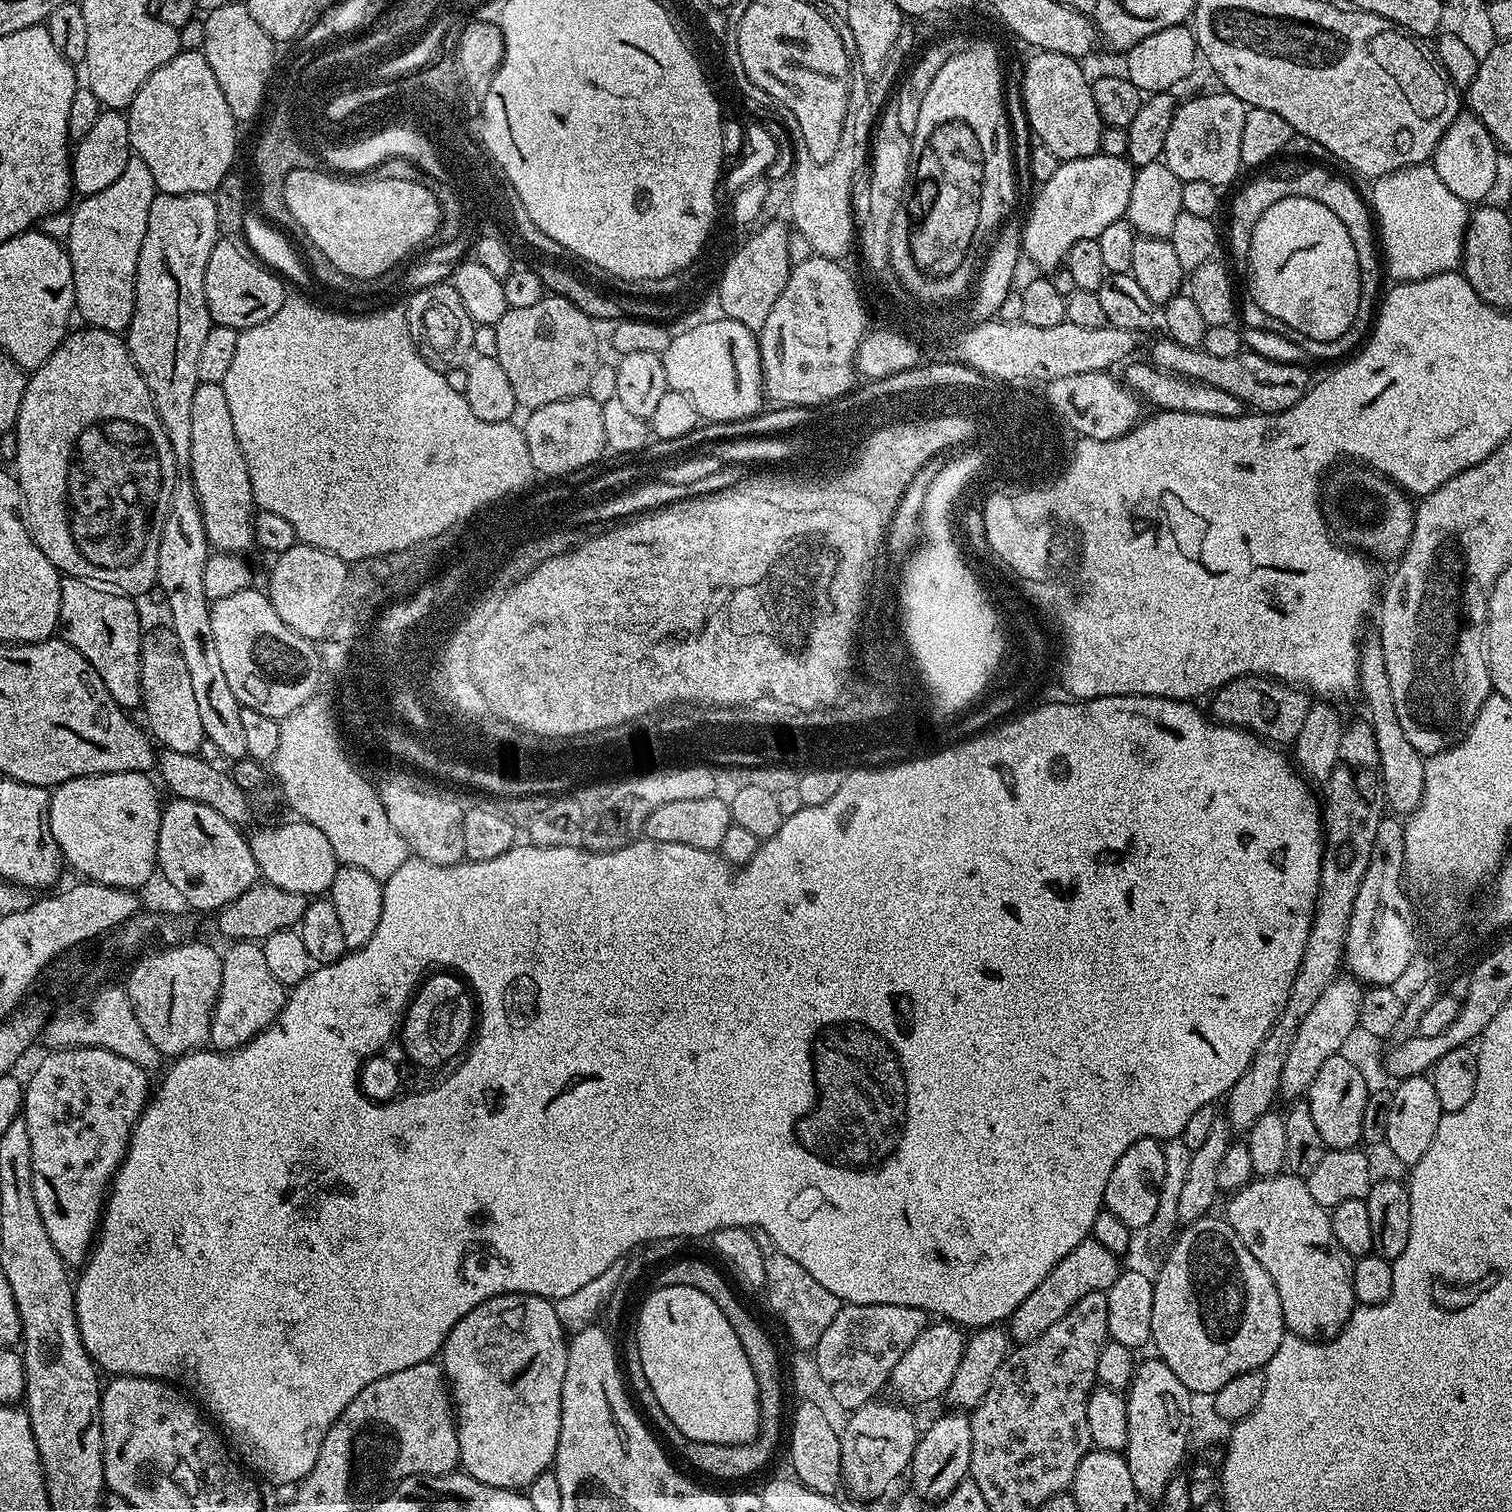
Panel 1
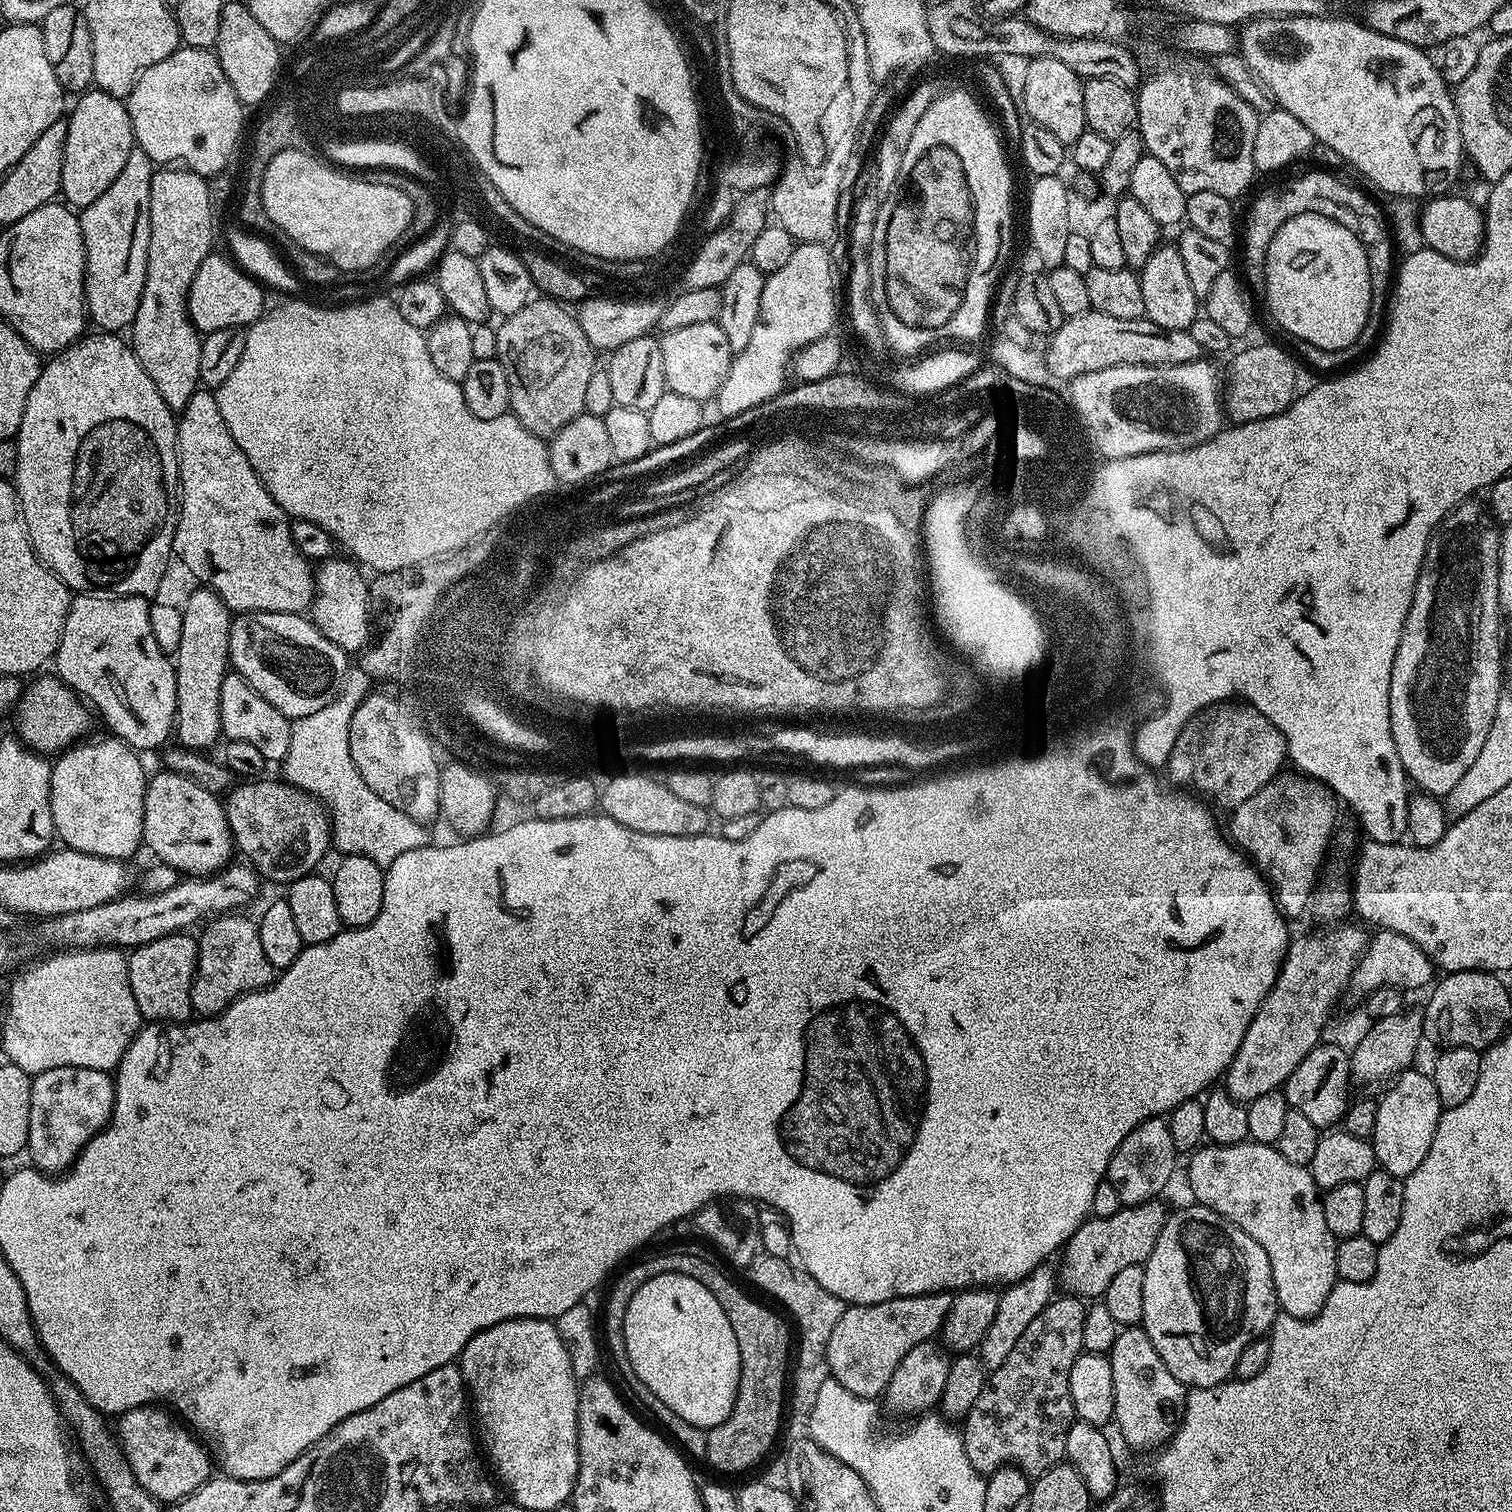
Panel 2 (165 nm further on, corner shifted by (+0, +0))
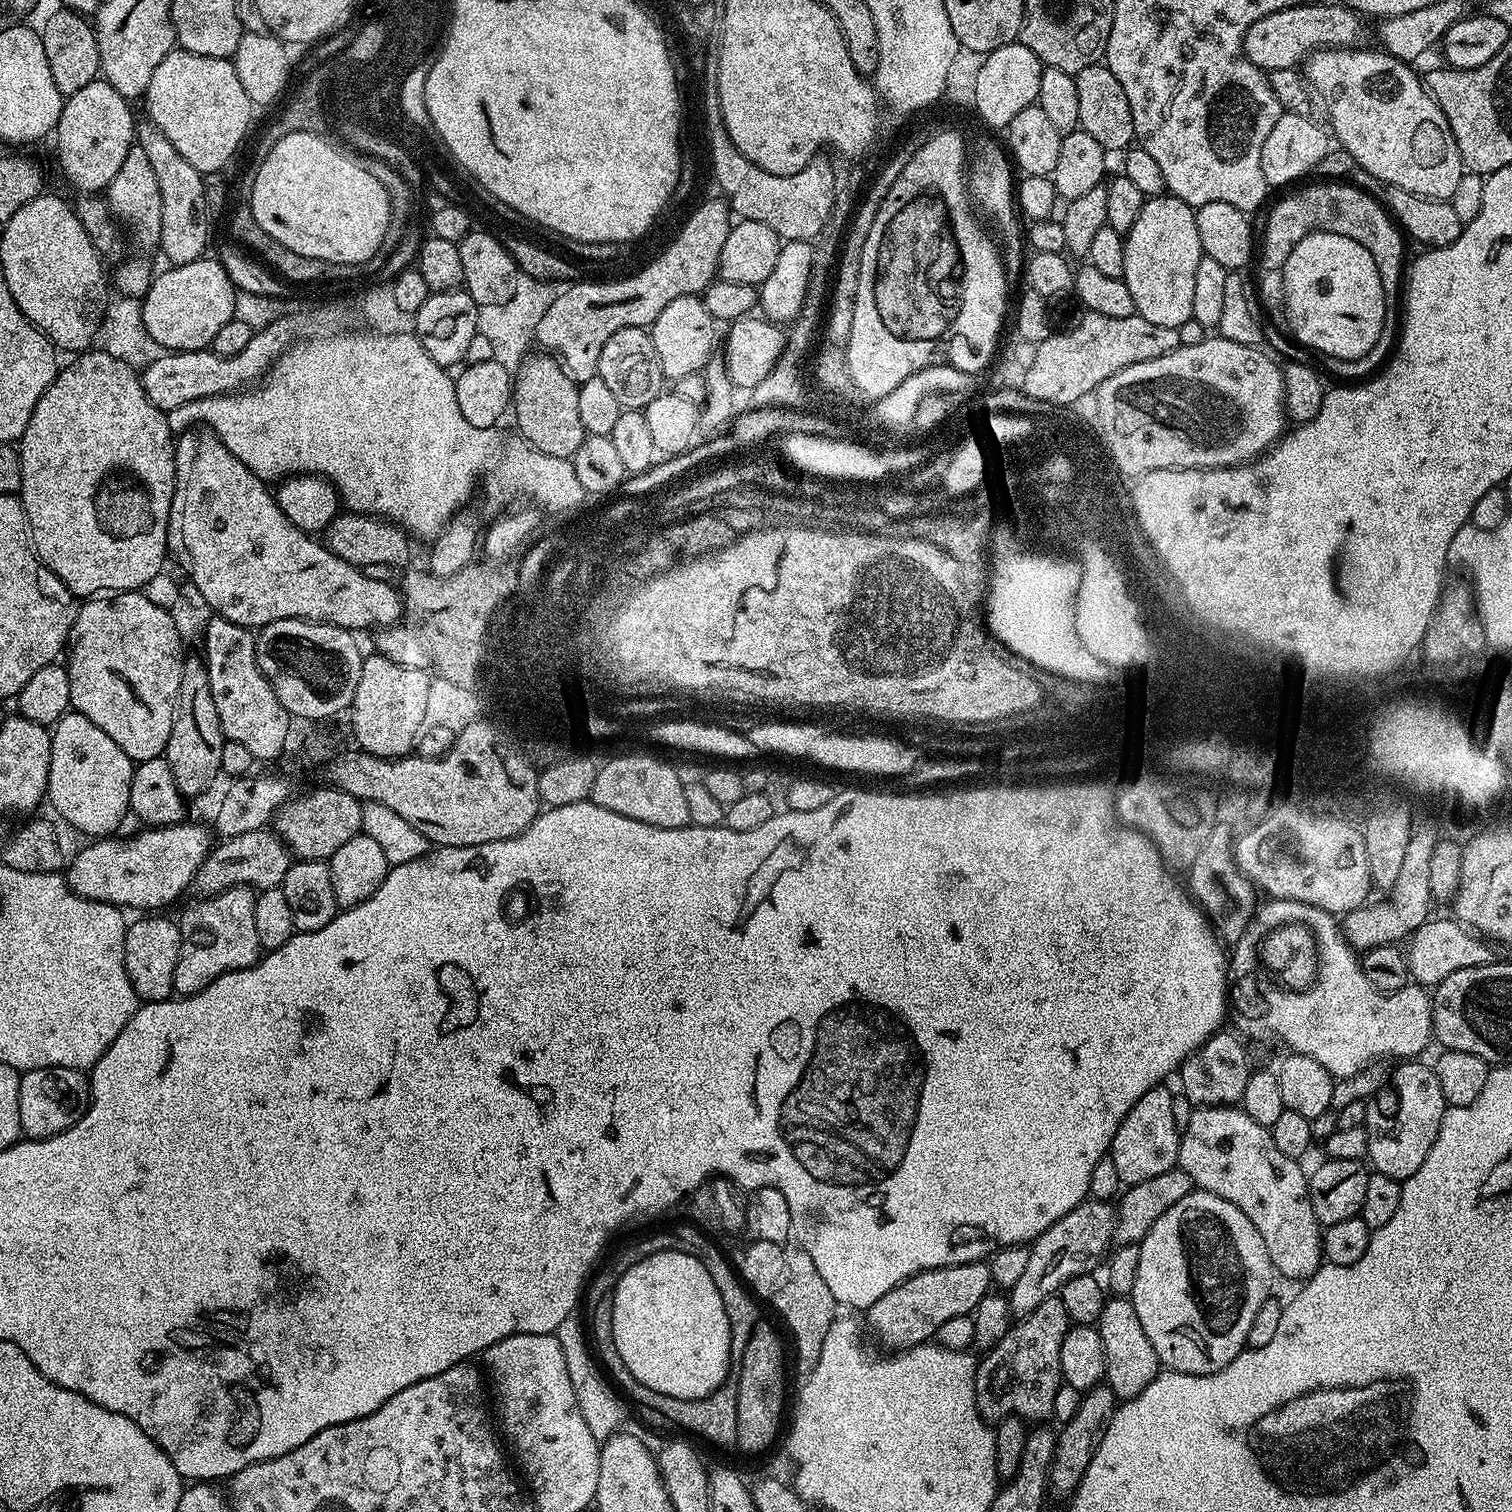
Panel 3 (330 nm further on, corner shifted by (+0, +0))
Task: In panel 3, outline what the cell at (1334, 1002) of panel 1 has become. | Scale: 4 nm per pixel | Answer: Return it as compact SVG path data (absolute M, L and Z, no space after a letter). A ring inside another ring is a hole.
M1429 918L1419 930L1412 933L1407 944L1408 971L1411 979L1420 986L1441 984L1446 978L1450 978L1450 974L1454 974L1454 970L1491 964L1494 960L1493 945L1485 937L1461 926L1452 918L1449 920Z

